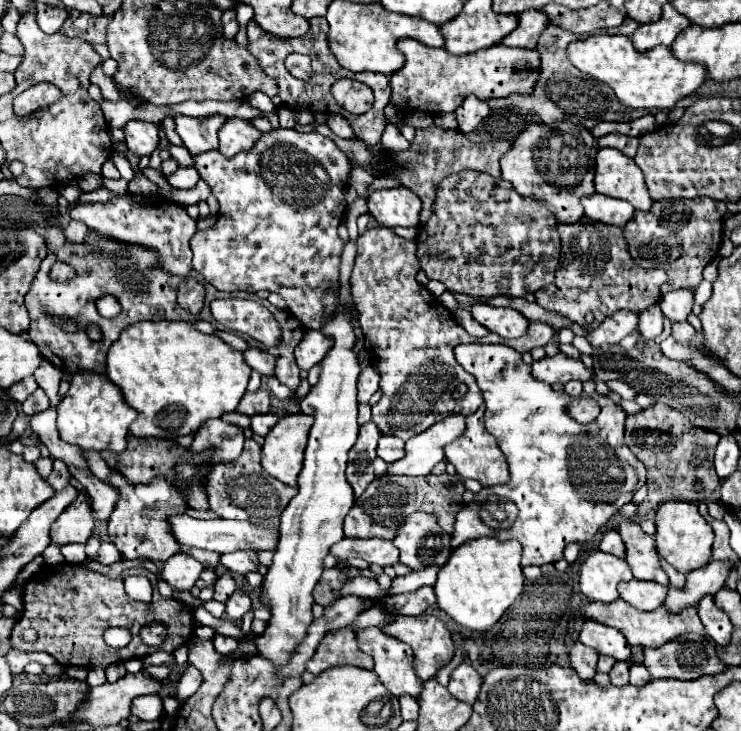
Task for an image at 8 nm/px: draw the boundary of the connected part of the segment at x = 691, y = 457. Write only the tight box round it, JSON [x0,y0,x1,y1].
[624,404,720,514]

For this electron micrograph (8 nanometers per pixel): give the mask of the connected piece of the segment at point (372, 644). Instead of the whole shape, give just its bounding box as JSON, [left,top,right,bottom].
[356,628,424,696]

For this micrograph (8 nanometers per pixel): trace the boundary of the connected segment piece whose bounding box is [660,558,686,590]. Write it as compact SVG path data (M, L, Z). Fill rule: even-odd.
M660 558L660 564L662 564L664 572L666 572L666 574L668 574L668 578L670 578L670 586L674 586L674 588L682 590L682 588L686 586L686 576L684 576L684 574L680 574L678 570L674 570L674 566L670 566L668 562L664 562L664 558Z

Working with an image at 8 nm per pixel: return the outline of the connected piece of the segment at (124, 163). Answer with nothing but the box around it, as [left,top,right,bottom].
[112,154,134,182]

